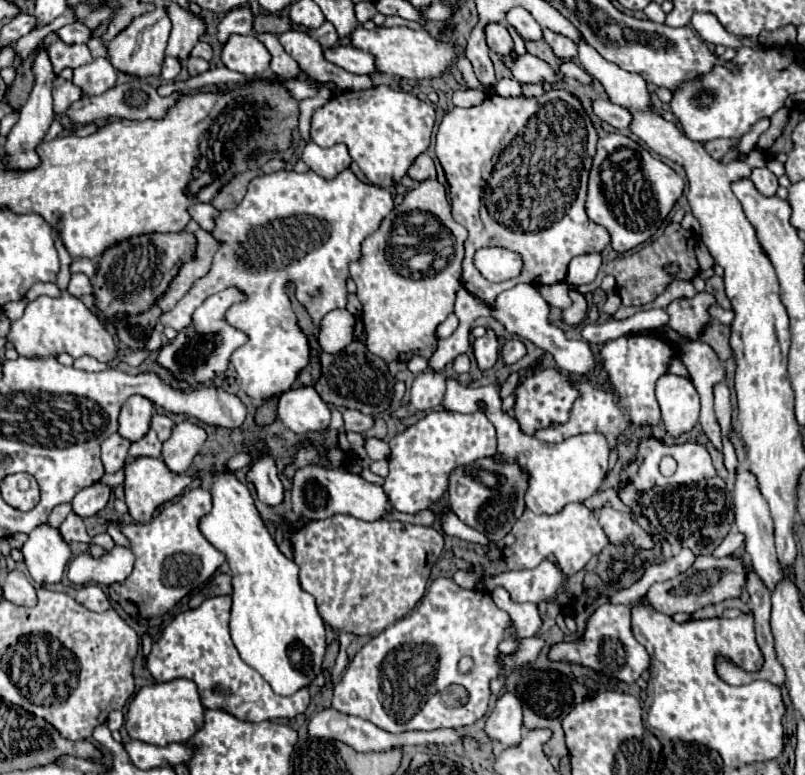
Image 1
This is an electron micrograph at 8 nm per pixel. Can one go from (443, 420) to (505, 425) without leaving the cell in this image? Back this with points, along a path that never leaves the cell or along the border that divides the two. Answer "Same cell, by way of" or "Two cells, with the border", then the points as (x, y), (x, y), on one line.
Two cells, with the border (445, 408), (463, 414), (482, 410), (496, 430), (497, 449), (495, 456)

